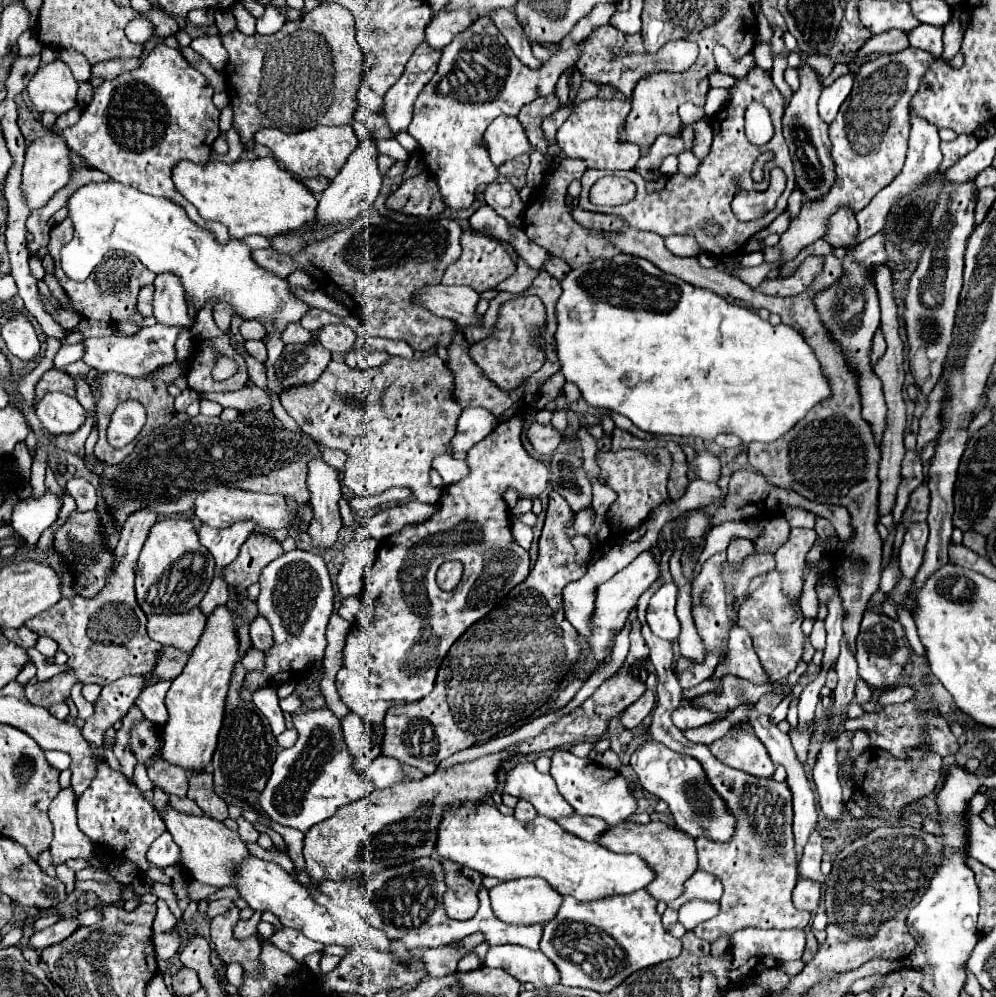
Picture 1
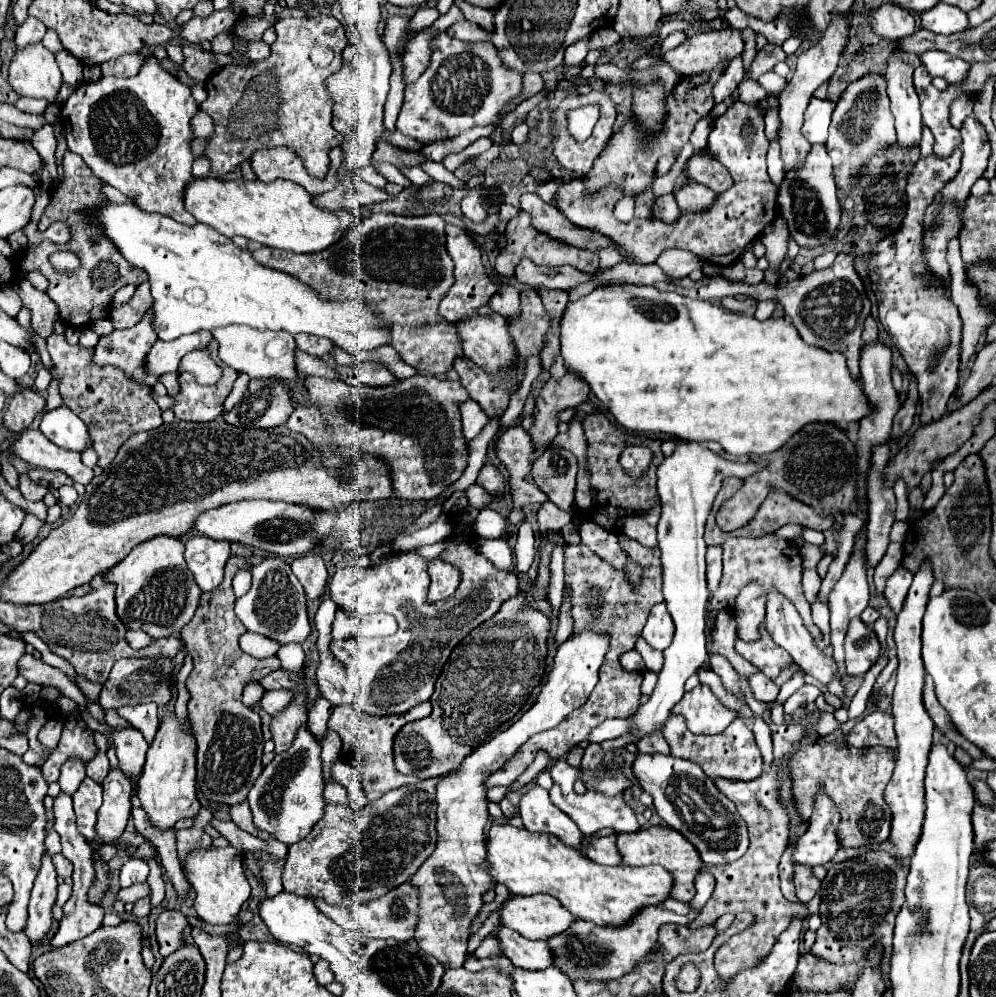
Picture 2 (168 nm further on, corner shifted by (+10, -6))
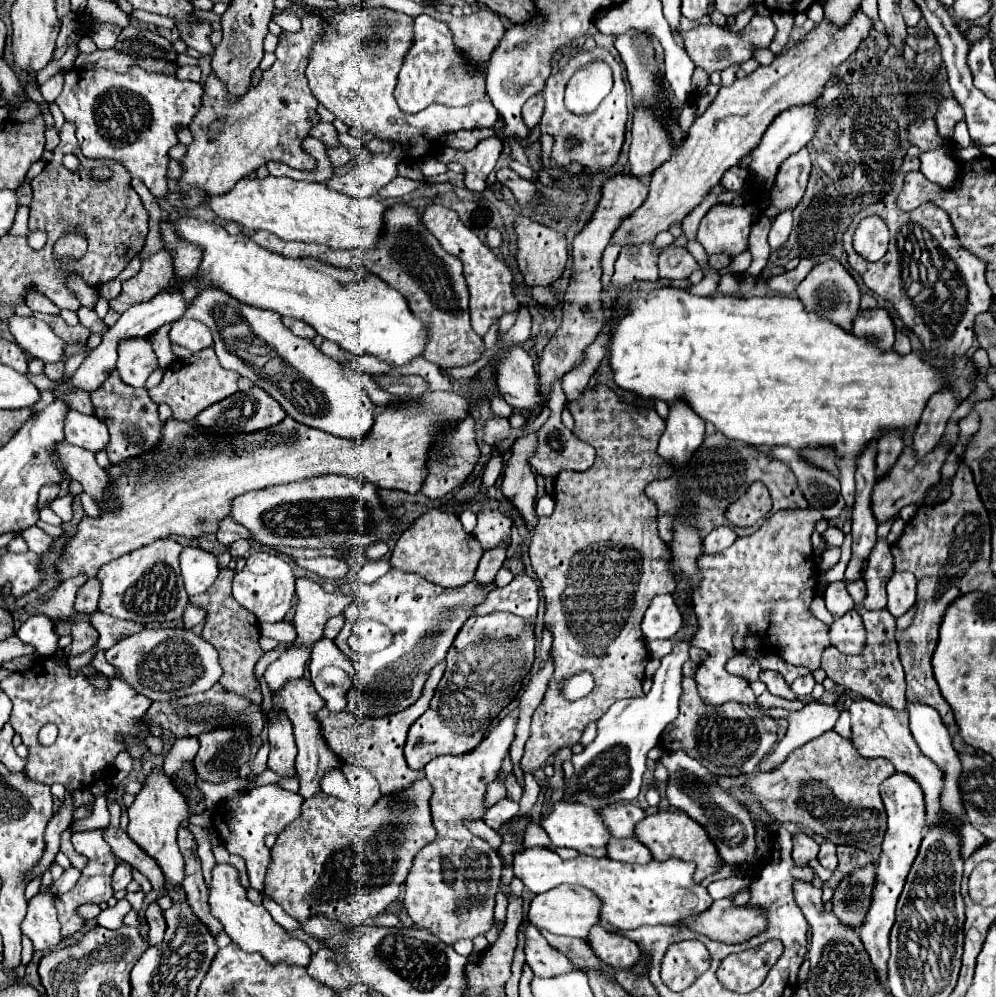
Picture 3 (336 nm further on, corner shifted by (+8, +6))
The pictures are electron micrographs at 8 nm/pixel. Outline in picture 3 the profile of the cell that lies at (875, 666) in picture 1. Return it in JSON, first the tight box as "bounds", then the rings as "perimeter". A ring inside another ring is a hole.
{"bounds":[830,610,866,654],"perimeter":[[[848,610],[830,626],[830,644],[844,654],[860,654],[866,646],[866,628],[858,610]]]}

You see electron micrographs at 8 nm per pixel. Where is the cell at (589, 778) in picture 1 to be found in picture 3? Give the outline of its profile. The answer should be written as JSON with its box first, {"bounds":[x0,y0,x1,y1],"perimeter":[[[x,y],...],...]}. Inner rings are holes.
{"bounds":[596,802,646,838],"perimeter":[[[628,802],[610,804],[610,806],[604,806],[604,808],[596,810],[596,812],[602,816],[604,826],[616,838],[632,838],[636,822],[640,822],[646,816],[642,808],[632,806]]]}

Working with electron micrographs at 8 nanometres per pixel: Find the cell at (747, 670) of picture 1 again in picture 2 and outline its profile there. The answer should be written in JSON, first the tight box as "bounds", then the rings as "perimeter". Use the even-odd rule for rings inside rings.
{"bounds":[748,672,780,702],"perimeter":[[[762,672],[750,676],[748,682],[750,682],[752,690],[754,690],[756,700],[760,700],[760,702],[774,702],[776,696],[778,696],[778,692],[780,692],[780,686],[776,686],[776,684],[774,684],[768,676],[764,676]]]}

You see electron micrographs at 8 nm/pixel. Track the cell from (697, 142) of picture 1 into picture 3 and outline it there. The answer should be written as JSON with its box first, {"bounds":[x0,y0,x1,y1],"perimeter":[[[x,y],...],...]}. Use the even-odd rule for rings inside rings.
{"bounds":[720,164,748,190],"perimeter":[[[740,164],[734,166],[734,168],[730,168],[730,170],[726,170],[724,176],[722,176],[722,180],[720,180],[720,184],[724,188],[728,188],[728,190],[744,188],[746,182],[748,182],[748,170],[744,166],[740,166]]]}

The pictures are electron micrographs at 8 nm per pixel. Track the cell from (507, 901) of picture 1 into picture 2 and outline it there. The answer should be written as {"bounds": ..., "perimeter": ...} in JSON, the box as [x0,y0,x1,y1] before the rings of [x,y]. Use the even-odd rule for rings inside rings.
{"bounds":[502,894,576,940],"perimeter":[[[548,894],[514,896],[502,910],[502,924],[520,932],[528,940],[550,940],[560,932],[566,932],[576,916],[566,910],[560,900]]]}

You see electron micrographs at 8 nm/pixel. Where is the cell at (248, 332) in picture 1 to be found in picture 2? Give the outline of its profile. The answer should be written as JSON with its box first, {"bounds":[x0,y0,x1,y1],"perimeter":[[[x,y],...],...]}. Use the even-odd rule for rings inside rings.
{"bounds":[94,310,158,386],"perimeter":[[[148,310],[144,320],[134,328],[114,330],[112,334],[102,336],[96,344],[94,364],[116,366],[126,374],[126,378],[134,380],[136,384],[154,386],[158,376],[146,372],[146,352],[150,352],[150,348],[158,340],[150,316],[152,312]]]}

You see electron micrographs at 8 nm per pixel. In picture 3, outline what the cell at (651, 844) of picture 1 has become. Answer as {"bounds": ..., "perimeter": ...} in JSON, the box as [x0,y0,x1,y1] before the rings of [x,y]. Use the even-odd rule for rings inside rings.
{"bounds":[634,812,720,882],"perimeter":[[[658,812],[658,814],[646,816],[642,822],[636,824],[634,838],[640,840],[644,846],[648,846],[654,860],[664,861],[668,858],[676,858],[694,862],[696,864],[694,882],[702,882],[706,876],[710,876],[720,860],[716,846],[712,846],[712,840],[708,838],[708,834],[700,830],[690,816],[684,816],[684,812]]]}

